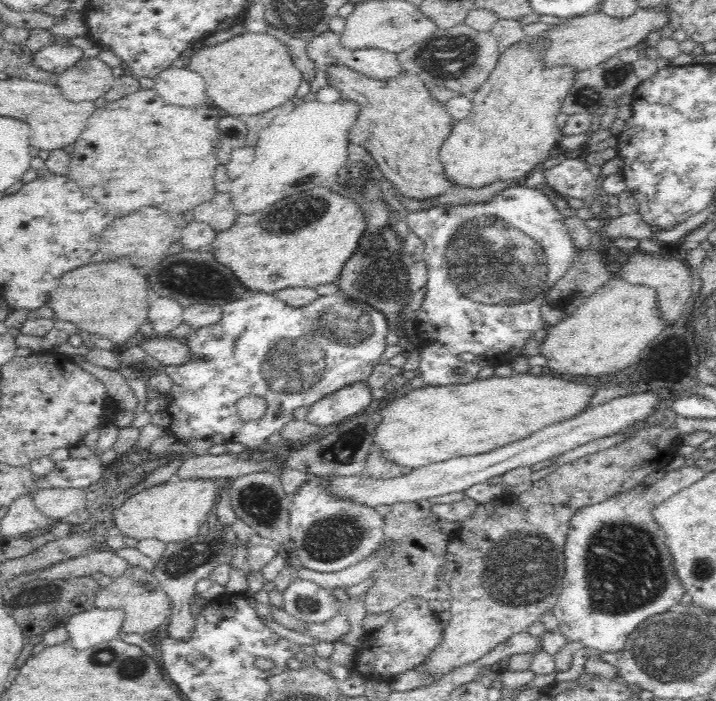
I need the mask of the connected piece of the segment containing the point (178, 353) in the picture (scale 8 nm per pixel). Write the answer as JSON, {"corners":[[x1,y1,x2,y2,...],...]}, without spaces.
{"corners":[[157,337,146,338,137,346,142,347,150,356,160,360,165,365,184,364,190,358,188,345,184,340,176,338]]}

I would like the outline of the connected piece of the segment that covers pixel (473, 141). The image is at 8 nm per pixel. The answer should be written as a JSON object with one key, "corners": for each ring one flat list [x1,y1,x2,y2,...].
{"corners":[[527,38,500,53,494,70,472,96,473,107,470,114,455,121,439,154,446,177,456,187,482,188,502,180,520,183,535,166,546,161,550,157,550,151,560,143,563,130,556,123,556,116,561,111,564,98,570,92,572,84,576,82,576,73,579,70,572,65,546,65,546,48,546,41]]}

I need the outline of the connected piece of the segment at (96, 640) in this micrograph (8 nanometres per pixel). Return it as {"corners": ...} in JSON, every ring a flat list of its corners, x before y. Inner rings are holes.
{"corners":[[90,608,72,615,65,627,74,646,80,650,87,650,118,639,123,625,124,611]]}

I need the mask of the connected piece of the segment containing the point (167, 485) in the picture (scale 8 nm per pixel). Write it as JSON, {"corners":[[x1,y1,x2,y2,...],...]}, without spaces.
{"corners":[[172,479,147,488,124,500,114,509,112,522,122,536,138,540,156,538,166,544,180,545,198,534,198,528,208,520,210,510,219,500,221,482,215,479]]}

